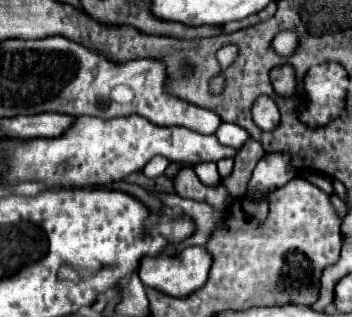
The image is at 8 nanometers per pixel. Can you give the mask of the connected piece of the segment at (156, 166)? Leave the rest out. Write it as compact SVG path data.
M155 157L155 159L151 159L151 161L145 165L145 177L149 177L149 179L161 177L163 171L167 169L167 165L169 165L169 161L167 161L165 157Z

